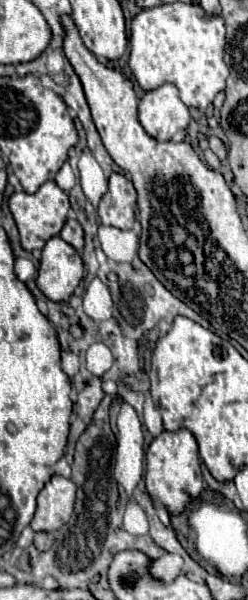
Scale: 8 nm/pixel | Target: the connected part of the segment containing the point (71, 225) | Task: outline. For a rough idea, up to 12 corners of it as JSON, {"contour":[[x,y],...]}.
{"contour":[[68,219],[60,237],[76,251],[84,249],[84,231],[78,219]]}

